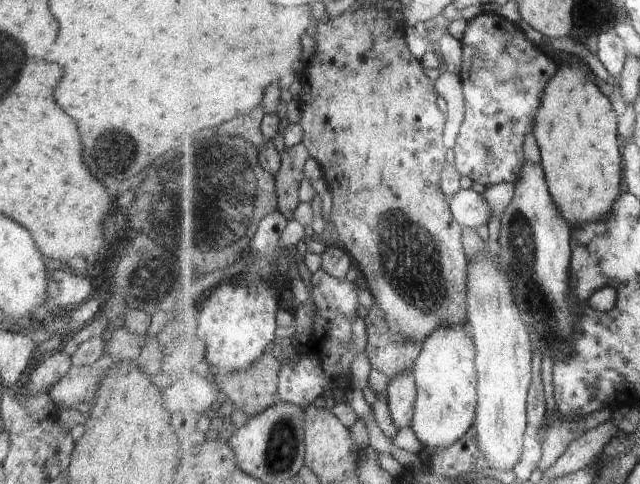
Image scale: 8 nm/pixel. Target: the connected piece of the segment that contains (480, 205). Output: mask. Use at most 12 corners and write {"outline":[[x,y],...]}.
{"outline":[[472,188],[452,198],[453,215],[463,227],[489,223],[493,210]]}

